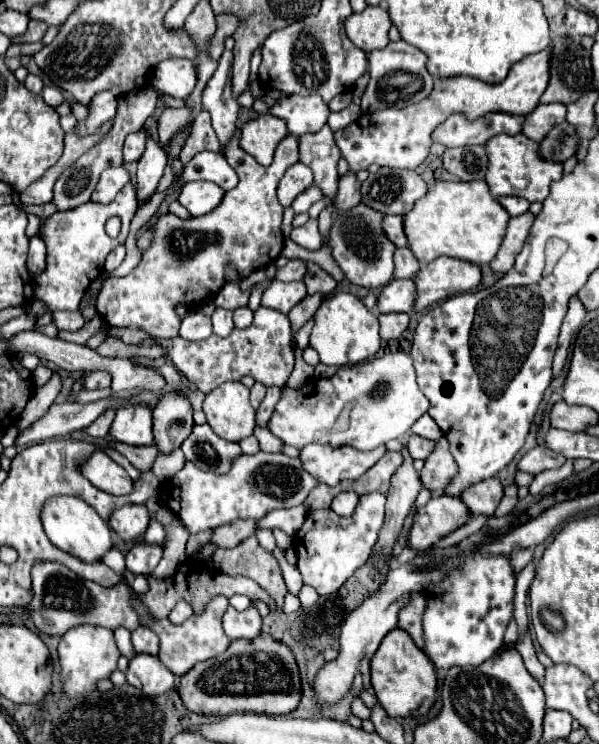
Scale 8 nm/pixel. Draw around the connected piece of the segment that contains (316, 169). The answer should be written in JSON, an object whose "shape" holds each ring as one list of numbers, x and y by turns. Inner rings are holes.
{"shape":[[325,124,319,132,301,136,299,152,301,152,301,162,313,170,315,184,323,192,323,196,335,198,339,184,337,162,341,158,341,152,335,144,331,128]]}

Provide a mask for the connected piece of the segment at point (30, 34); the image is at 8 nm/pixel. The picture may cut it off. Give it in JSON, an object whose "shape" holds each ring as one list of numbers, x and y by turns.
{"shape":[[31,20,31,22,29,22,29,28,27,28,27,32,25,32,25,36,21,36,21,38,17,38,17,40,11,40,11,42,13,42,13,44,39,42,39,40,45,36,47,28,49,28,49,24,45,24,45,22,41,22,41,20]]}

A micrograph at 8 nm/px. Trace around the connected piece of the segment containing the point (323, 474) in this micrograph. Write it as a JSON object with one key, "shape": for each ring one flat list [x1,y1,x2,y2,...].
{"shape":[[307,444,299,458,303,468,311,472,319,482,335,486,339,480,361,478,377,460,387,452,385,446,371,452,359,452,355,448,329,448,329,444]]}

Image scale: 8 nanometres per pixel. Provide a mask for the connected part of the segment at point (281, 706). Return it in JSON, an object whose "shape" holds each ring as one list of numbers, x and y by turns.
{"shape":[[259,636,255,640,233,640,223,654,195,664,193,670,179,678,177,692,185,708,197,714,253,712,285,716,299,704,301,680,289,646,269,636]]}

